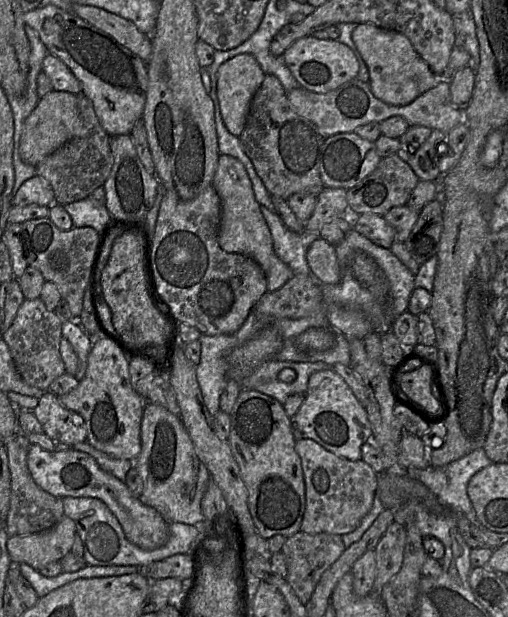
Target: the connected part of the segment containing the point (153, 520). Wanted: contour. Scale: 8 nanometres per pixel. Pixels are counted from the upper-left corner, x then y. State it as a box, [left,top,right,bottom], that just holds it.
[27,444,170,551]

